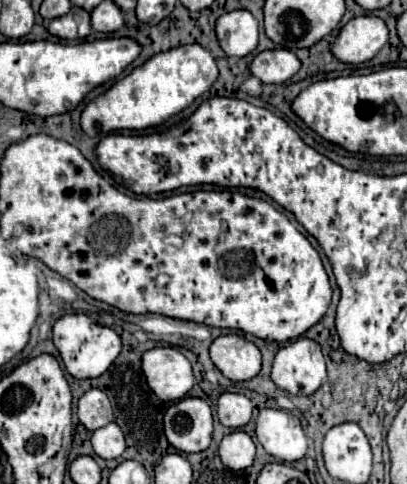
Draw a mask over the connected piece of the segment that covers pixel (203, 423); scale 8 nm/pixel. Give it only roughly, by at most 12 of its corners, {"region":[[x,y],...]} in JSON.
{"region":[[201,398],[167,408],[165,436],[181,452],[203,452],[213,412]]}

